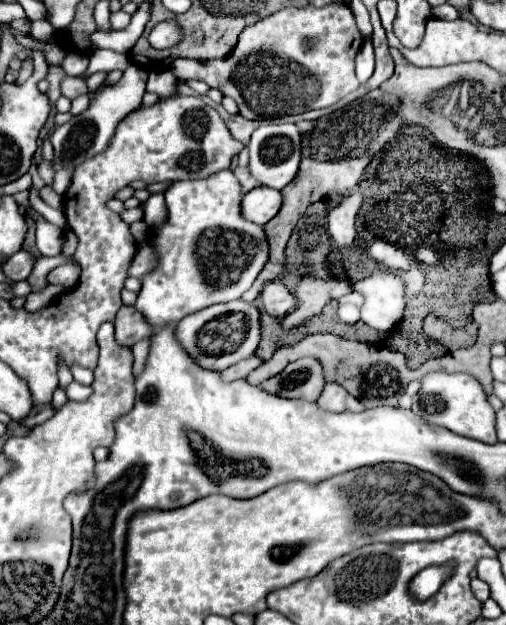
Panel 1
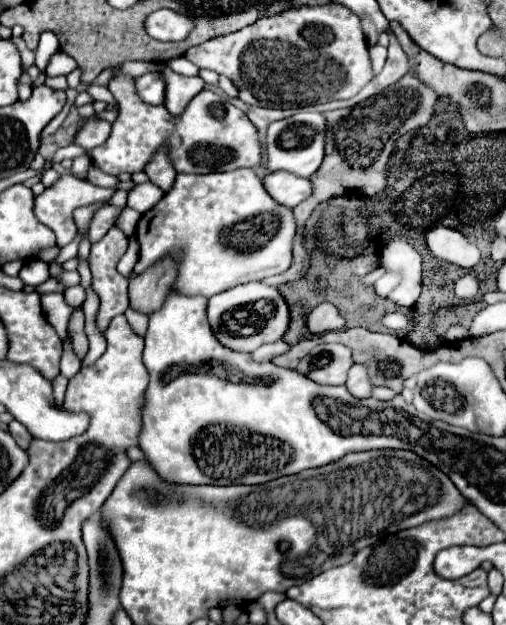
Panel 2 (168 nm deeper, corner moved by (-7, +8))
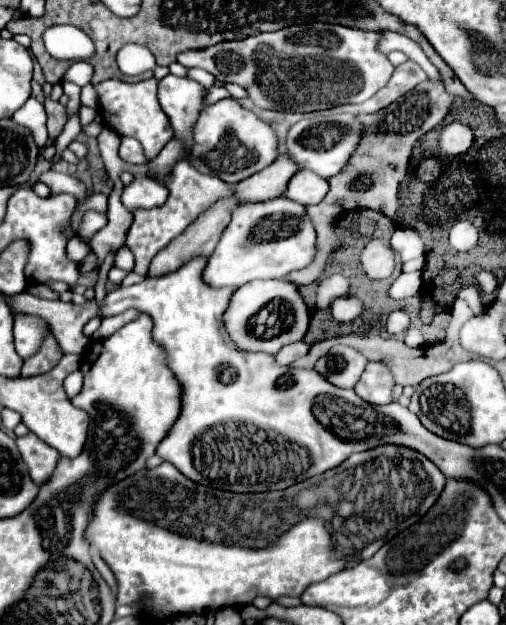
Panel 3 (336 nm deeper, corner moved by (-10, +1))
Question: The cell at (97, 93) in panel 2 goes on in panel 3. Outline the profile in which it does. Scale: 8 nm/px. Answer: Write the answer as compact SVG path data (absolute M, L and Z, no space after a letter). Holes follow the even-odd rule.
M122 137L119 147L119 156L128 163L141 165L149 160L143 153L141 144L134 138Z

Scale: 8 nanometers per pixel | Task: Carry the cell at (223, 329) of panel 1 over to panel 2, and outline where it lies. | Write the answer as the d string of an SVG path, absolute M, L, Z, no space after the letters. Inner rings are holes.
M248 282L208 300L208 320L216 338L232 350L254 352L262 344L280 340L290 326L290 308L278 288L264 282Z

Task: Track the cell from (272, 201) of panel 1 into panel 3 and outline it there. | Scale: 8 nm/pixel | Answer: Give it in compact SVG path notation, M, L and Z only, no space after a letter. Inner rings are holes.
M297 171L291 177L291 183L287 185L287 191L283 193L283 197L303 203L307 205L315 205L319 203L329 191L329 183L325 179L321 179L319 175L315 175L313 171Z

